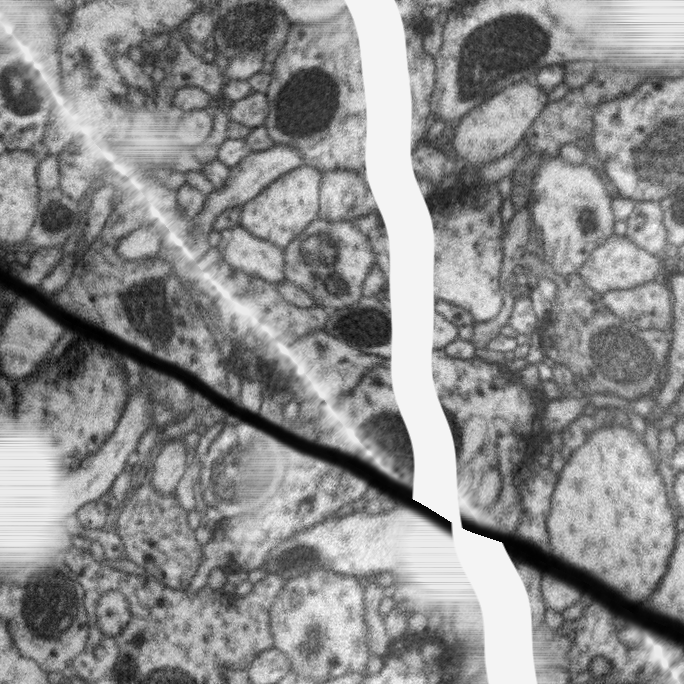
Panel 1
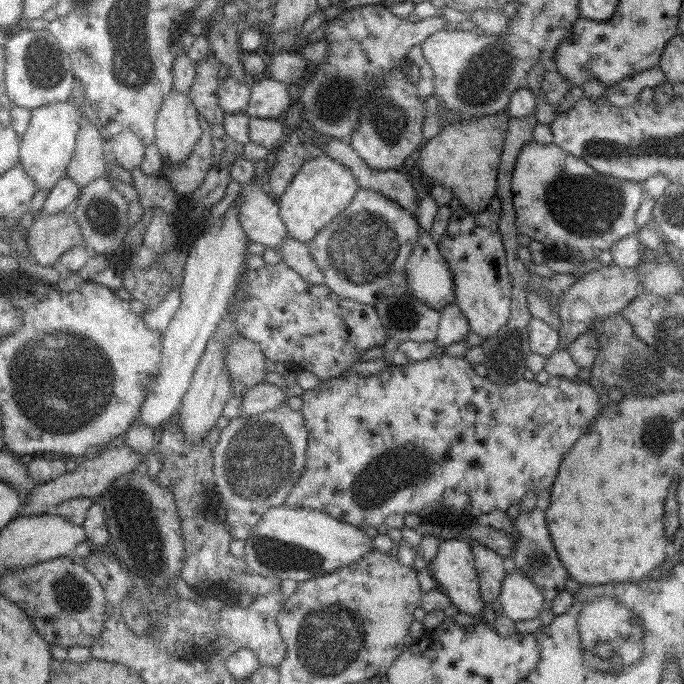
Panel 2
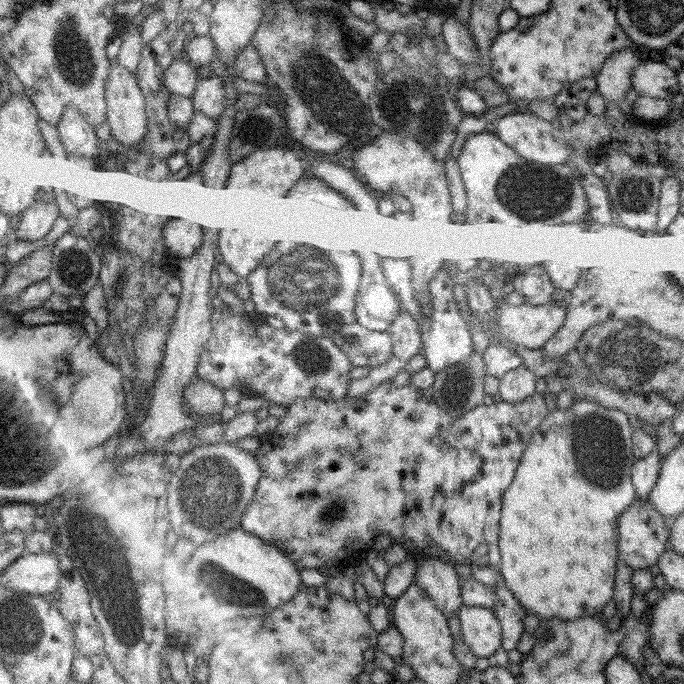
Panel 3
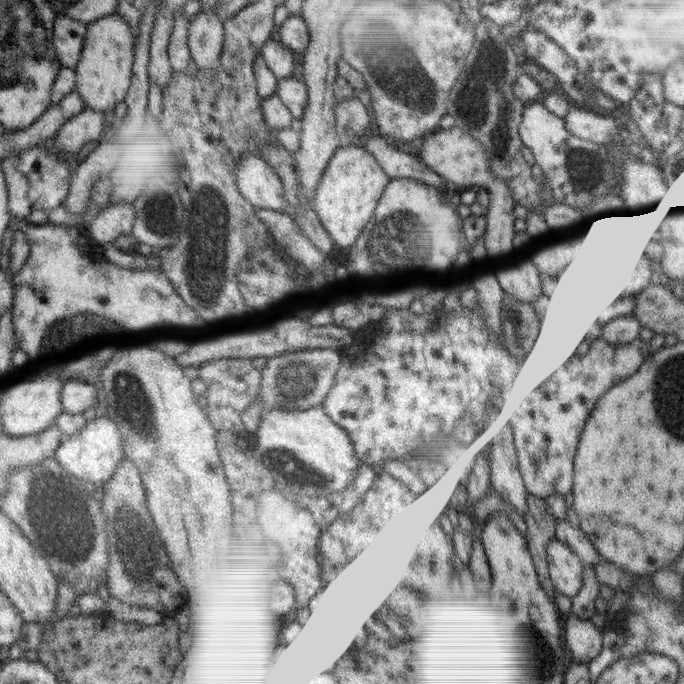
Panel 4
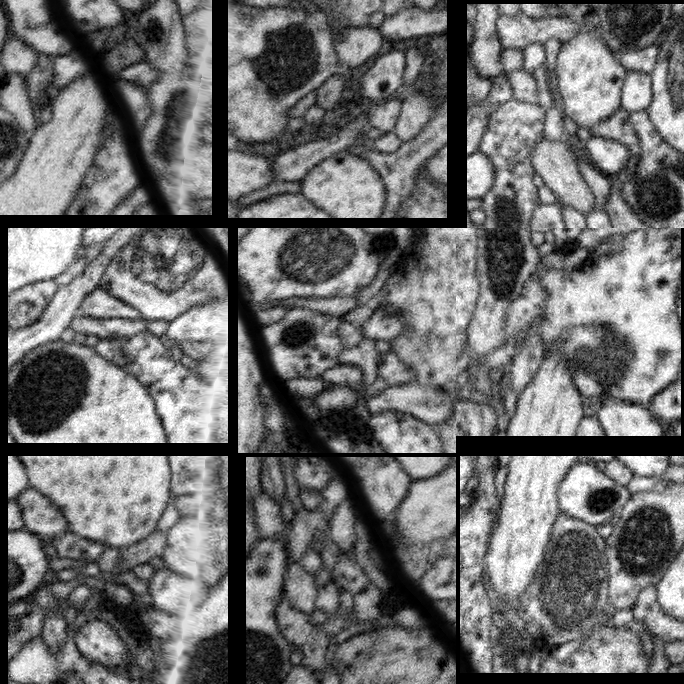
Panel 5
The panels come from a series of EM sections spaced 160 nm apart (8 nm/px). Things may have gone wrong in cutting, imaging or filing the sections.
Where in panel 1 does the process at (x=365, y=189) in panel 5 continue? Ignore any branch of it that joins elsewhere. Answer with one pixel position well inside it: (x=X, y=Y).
(x=278, y=214)

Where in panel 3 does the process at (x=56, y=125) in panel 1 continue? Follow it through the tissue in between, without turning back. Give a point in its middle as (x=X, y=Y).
(x=37, y=222)

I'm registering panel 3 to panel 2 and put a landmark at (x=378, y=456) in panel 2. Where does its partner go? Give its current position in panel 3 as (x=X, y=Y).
(x=337, y=486)

